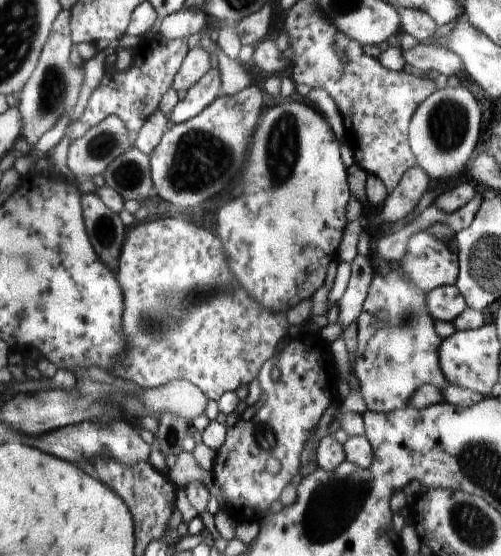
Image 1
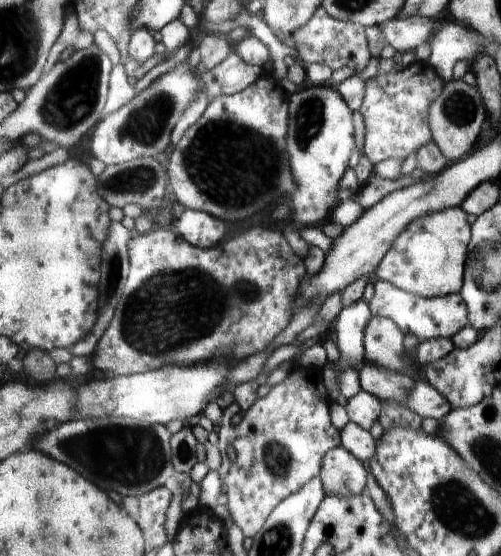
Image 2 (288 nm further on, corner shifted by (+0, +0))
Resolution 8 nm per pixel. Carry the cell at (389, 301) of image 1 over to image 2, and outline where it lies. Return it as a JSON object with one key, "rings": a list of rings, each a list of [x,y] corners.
{"rings":[[[373,316],[365,328],[367,362],[401,372],[411,362],[405,356],[407,352],[403,346],[403,338],[405,332],[397,326],[397,322],[383,316]]]}

